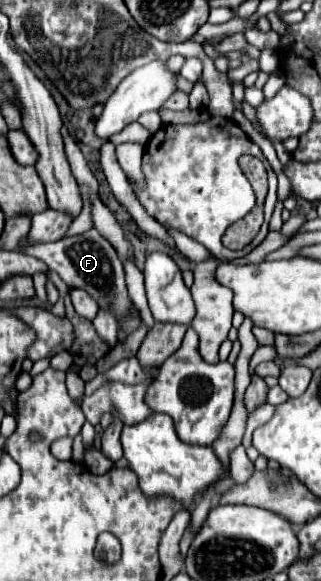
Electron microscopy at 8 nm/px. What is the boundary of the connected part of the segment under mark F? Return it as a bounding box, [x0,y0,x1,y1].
[23,230,143,336]

